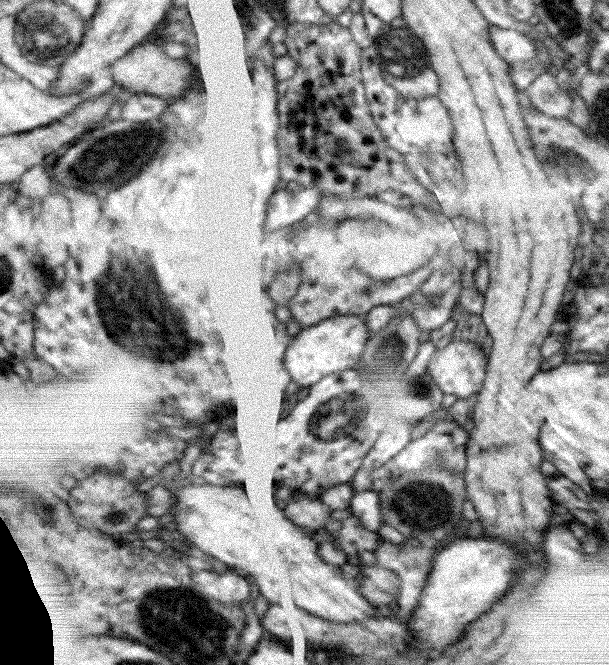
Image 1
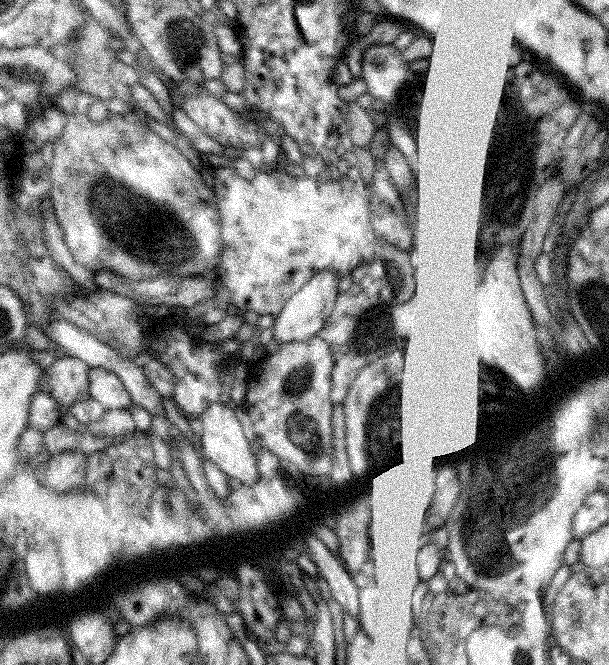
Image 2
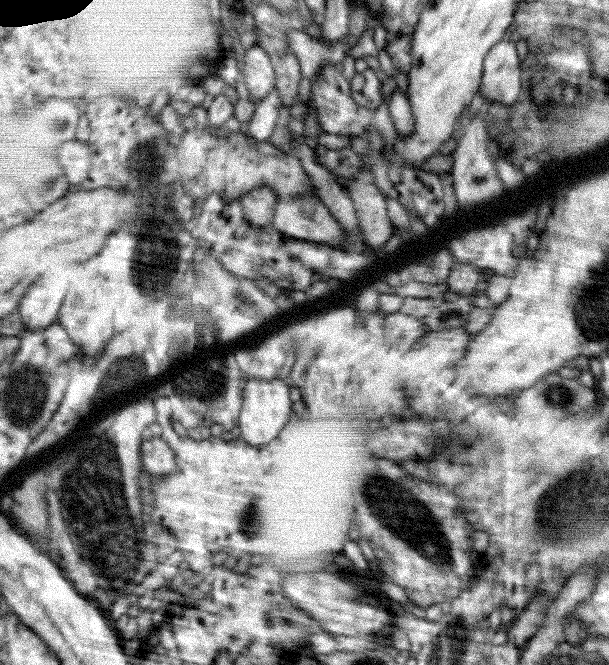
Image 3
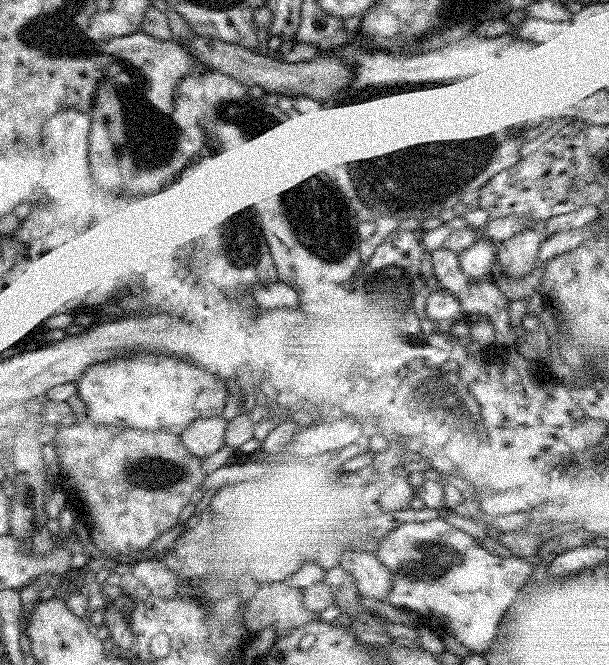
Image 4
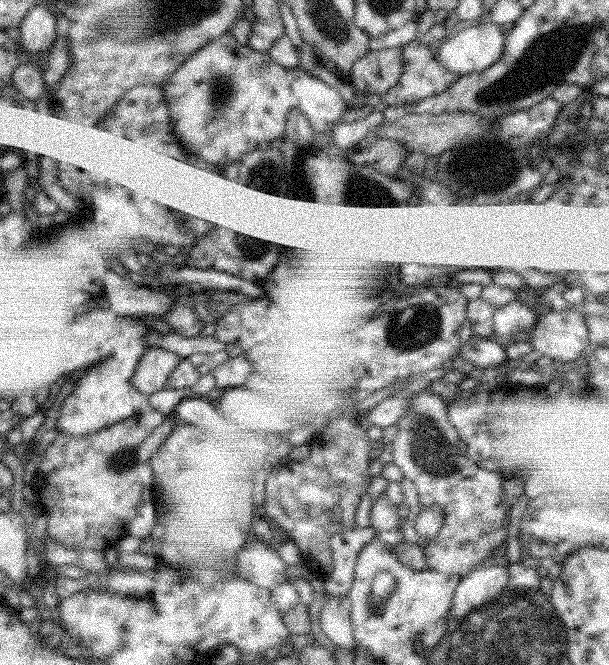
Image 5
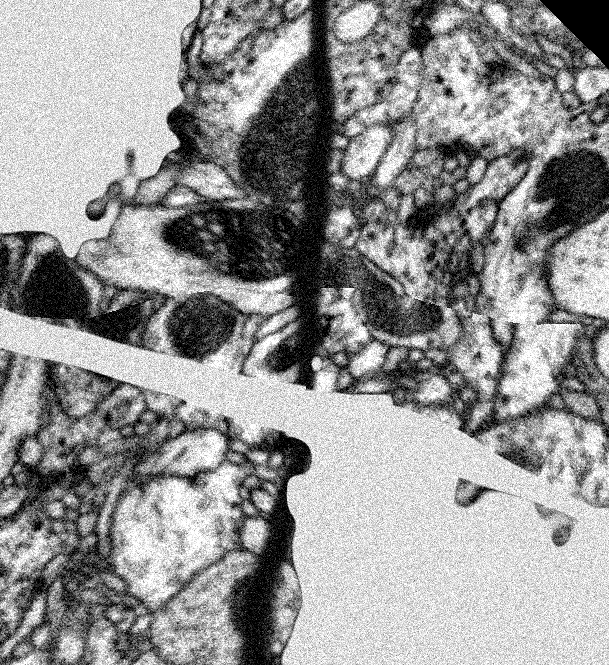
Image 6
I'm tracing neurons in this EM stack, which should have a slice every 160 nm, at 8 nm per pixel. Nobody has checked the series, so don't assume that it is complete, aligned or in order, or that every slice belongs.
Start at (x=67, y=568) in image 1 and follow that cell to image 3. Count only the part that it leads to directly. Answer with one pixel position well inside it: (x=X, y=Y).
(x=547, y=513)

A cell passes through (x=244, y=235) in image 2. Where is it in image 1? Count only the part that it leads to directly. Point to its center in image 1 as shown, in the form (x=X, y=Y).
(x=147, y=330)

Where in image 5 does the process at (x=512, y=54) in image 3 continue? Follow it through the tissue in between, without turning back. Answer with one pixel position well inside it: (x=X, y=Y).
(x=472, y=590)

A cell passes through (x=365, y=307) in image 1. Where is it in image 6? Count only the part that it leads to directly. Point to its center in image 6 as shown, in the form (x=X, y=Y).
(x=204, y=341)

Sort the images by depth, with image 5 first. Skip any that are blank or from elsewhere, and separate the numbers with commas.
5, 4, 6, 2, 3, 1

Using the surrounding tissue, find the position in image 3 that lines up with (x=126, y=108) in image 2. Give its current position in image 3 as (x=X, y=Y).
(x=418, y=614)

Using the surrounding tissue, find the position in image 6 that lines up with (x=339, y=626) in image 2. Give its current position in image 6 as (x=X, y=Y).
(x=412, y=167)

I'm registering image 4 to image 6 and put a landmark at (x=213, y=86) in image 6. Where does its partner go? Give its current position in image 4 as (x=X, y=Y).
(x=363, y=33)

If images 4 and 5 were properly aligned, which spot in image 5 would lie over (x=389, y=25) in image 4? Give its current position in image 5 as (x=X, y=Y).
(x=493, y=75)

